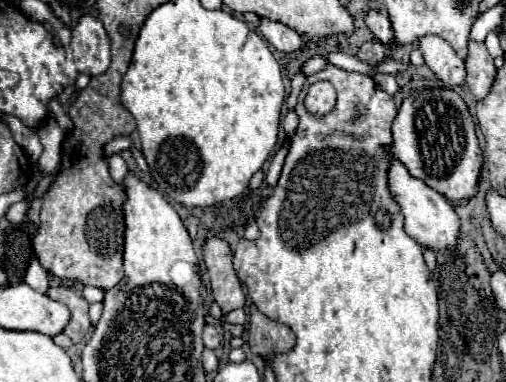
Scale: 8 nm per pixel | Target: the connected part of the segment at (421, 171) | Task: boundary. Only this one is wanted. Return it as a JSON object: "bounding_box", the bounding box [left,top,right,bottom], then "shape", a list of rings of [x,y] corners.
{"bounding_box":[392,88,482,202],"shape":[[[452,88],[412,92],[400,106],[392,124],[392,156],[400,160],[414,178],[424,180],[432,190],[450,202],[470,200],[478,192],[482,150],[478,146],[474,120],[468,106]]]}

